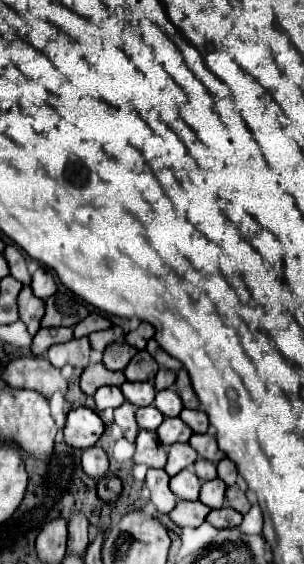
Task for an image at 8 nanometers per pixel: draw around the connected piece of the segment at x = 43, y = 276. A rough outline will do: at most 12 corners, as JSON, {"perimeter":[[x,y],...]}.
{"perimeter":[[47,268],[33,274],[31,290],[37,298],[47,300],[57,292],[53,274]]}

